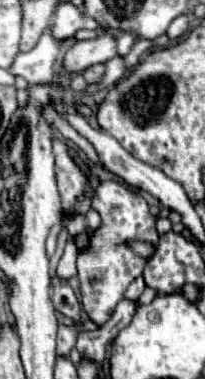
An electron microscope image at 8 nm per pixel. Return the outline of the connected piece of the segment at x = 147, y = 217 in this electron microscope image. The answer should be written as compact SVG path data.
M117 180L101 182L93 194L91 208L99 212L101 226L91 232L87 246L77 256L79 286L83 296L83 308L87 316L101 328L113 314L113 308L124 298L127 286L141 276L147 260L133 252L131 242L147 242L157 248L159 234L155 230L155 218L149 214L149 204L139 196L127 192Z

